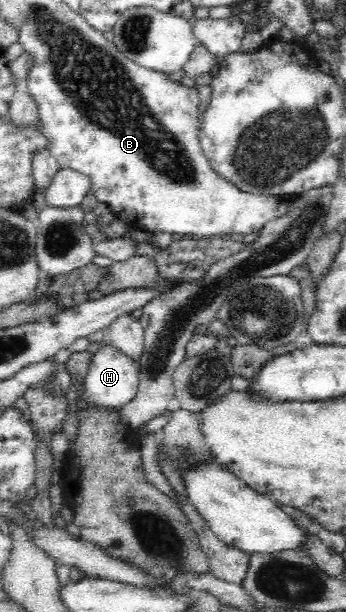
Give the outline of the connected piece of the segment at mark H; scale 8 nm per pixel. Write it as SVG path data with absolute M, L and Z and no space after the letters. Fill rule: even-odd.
M108 340L106 346L92 355L93 359L90 361L87 375L82 381L85 401L91 407L111 407L119 411L137 395L139 387L137 364L132 358L112 346Z

